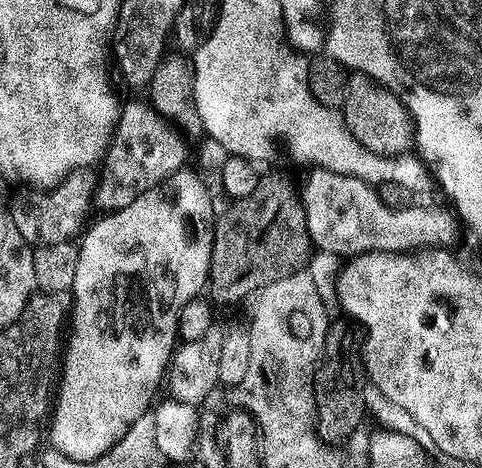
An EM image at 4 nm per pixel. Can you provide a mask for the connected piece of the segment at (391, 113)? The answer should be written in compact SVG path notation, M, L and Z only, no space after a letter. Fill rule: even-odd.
M353 72L350 75L349 81L347 82L347 94L345 95L345 107L343 109L343 115L345 118L345 125L351 130L351 134L358 142L362 144L365 149L369 152L373 152L376 156L403 156L406 155L414 147L415 144L415 125L413 122L413 117L410 116L408 108L403 106L403 102L395 93L388 92L387 89L383 87L381 84L377 84L371 79L370 76L365 76L362 72Z

